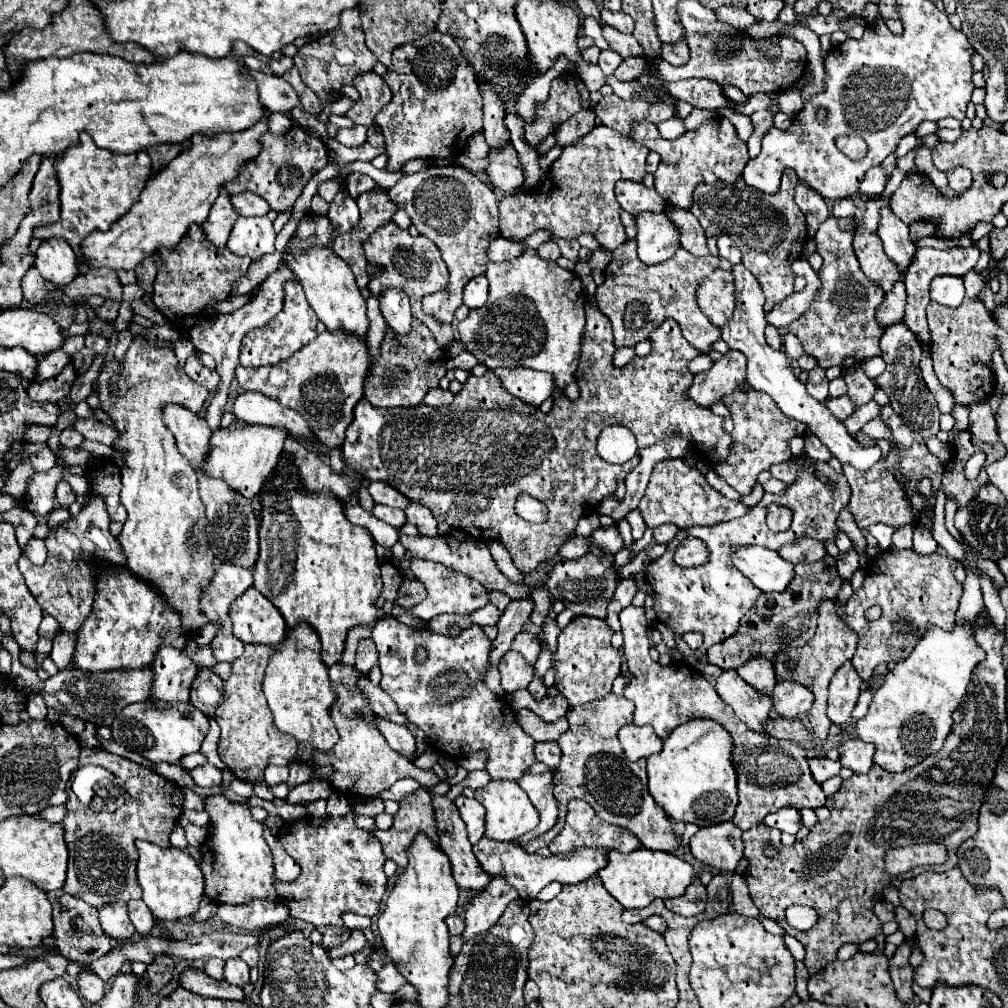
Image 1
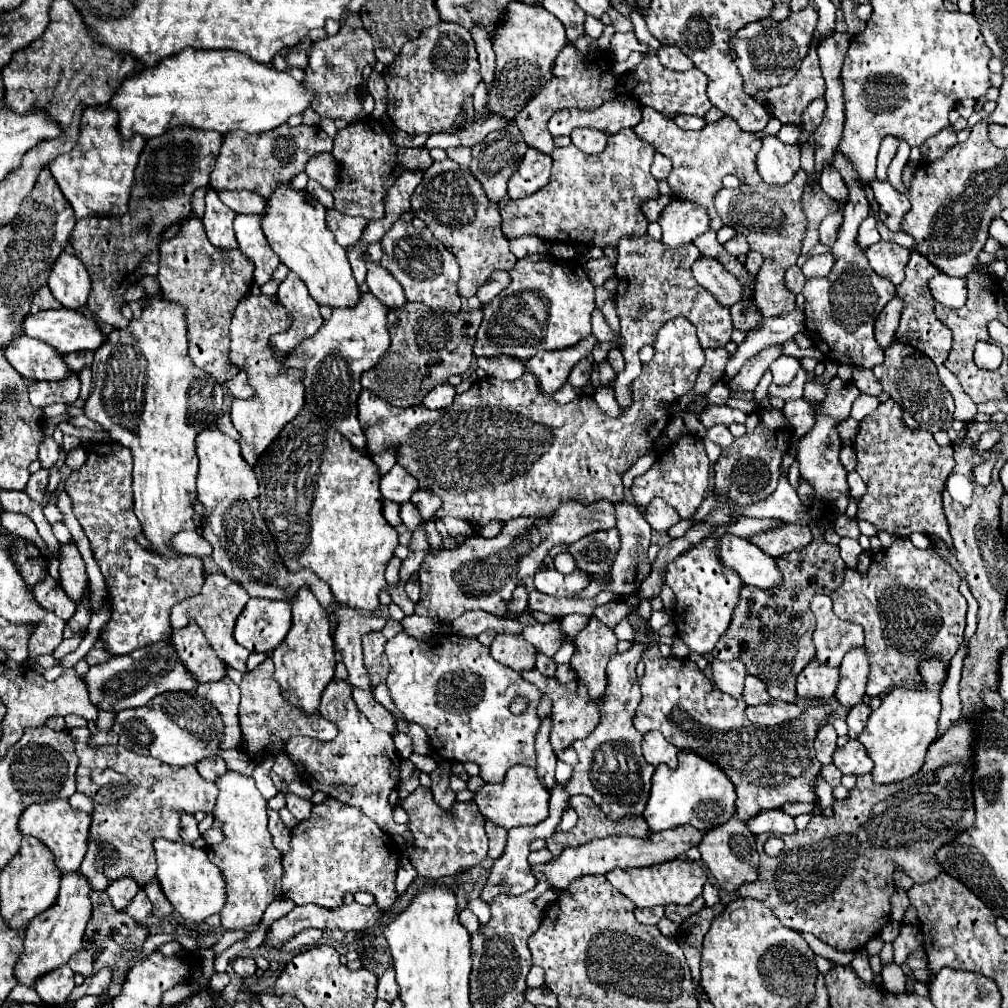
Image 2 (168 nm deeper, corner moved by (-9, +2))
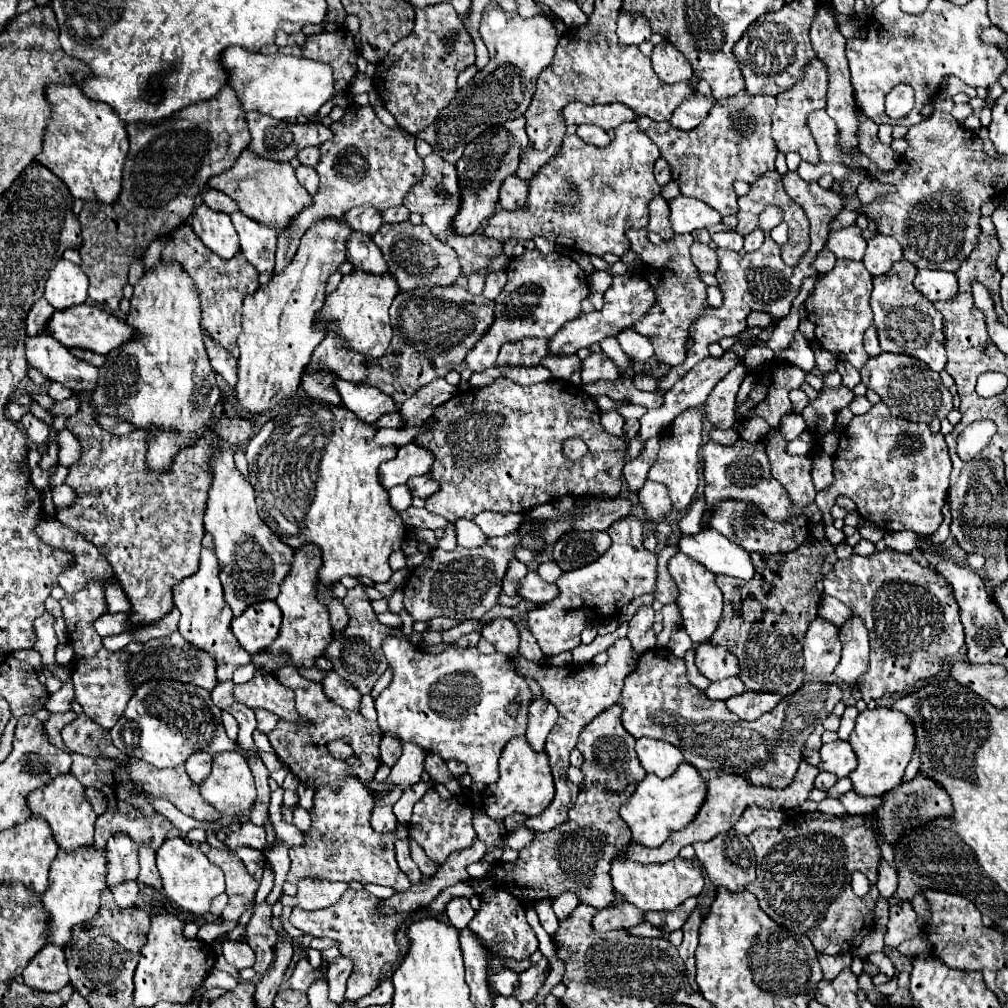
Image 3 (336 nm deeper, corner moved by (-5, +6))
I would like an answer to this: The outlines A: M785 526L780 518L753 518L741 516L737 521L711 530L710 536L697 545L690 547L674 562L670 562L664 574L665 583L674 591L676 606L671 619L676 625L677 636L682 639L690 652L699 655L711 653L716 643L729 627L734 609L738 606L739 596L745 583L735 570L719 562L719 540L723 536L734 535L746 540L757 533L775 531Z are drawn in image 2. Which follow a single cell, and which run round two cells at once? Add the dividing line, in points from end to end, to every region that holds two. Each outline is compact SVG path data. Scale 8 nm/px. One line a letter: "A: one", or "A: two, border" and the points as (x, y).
A: one

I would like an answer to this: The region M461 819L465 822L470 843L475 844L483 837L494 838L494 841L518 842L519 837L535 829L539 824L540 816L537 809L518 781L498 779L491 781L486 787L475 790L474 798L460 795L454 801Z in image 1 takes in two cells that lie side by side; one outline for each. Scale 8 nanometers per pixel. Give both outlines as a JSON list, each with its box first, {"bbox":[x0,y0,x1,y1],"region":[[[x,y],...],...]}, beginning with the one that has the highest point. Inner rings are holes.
[{"bbox":[474,779,539,842],"region":[[[507,779],[491,781],[486,787],[475,790],[474,798],[486,809],[484,834],[486,837],[494,838],[494,841],[518,842],[519,837],[535,829],[539,824],[539,813],[518,781]]]},{"bbox":[454,795,486,847],"region":[[[460,795],[454,801],[461,819],[465,822],[467,835],[470,843],[474,847],[475,844],[483,837],[485,833],[485,814],[486,809],[475,798],[467,798]]]}]

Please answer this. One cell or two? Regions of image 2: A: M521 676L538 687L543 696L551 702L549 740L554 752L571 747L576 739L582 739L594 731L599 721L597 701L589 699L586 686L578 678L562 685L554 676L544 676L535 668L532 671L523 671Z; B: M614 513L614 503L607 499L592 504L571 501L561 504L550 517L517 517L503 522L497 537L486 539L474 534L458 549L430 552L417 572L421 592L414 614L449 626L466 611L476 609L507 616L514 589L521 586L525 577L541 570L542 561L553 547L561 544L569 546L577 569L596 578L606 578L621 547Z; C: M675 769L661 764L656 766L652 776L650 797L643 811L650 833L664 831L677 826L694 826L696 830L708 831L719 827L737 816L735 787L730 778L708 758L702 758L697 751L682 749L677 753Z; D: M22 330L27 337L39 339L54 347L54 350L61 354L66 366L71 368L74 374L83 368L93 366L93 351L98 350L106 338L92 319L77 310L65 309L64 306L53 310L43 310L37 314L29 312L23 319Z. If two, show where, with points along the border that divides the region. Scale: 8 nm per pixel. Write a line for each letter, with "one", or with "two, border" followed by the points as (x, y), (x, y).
A: one
B: two, border (615, 526), (585, 534), (568, 545)
C: one
D: two, border (92, 352), (88, 349), (80, 349), (62, 356)

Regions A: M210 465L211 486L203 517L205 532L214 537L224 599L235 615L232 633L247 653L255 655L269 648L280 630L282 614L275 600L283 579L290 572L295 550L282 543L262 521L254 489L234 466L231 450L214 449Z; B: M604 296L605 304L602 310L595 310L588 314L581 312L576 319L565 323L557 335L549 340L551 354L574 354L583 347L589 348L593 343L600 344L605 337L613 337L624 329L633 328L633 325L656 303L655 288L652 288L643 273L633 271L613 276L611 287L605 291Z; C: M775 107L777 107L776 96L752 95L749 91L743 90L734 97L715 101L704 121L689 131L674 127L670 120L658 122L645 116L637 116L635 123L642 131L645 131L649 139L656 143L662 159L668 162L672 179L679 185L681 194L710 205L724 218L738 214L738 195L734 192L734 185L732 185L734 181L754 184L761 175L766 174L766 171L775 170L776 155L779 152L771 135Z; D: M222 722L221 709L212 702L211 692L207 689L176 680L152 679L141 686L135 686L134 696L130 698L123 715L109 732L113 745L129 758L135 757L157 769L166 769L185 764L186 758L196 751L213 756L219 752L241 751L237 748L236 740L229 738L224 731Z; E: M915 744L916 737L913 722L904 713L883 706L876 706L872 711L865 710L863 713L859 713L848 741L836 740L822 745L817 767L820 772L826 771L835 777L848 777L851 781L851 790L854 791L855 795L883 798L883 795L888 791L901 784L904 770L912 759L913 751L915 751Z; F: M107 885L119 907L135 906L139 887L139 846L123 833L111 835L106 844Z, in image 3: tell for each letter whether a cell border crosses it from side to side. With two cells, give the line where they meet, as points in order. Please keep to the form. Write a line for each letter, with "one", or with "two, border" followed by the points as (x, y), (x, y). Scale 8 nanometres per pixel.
A: two, border (274, 600), (266, 599), (255, 602), (235, 616)
B: one
C: one
D: one
E: two, border (848, 741), (856, 759), (856, 765), (848, 776)
F: two, border (136, 880), (124, 881), (109, 887)

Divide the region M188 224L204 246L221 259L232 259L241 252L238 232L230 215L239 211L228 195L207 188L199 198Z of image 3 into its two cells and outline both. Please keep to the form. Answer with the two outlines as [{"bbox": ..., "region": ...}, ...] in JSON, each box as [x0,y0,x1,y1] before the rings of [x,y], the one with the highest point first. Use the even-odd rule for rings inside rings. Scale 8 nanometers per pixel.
[{"bbox":[199,188,239,215],"region":[[[207,188],[204,194],[201,194],[199,201],[207,205],[210,210],[226,213],[228,215],[239,211],[238,204],[236,204],[234,200],[230,199],[230,197],[222,193],[222,191],[217,191],[216,189]]]},{"bbox":[188,203,241,259],"region":[[[198,203],[188,224],[204,246],[221,259],[232,259],[241,252],[238,232],[230,215]]]}]

